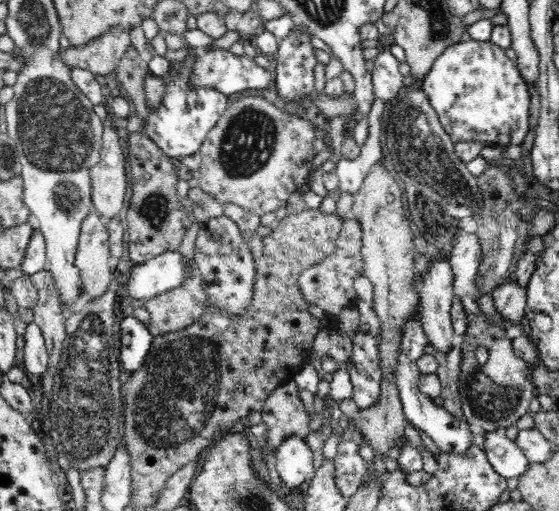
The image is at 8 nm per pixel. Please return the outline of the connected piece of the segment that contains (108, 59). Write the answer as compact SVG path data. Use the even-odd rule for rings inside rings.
M113 25L103 35L92 39L87 46L63 50L60 58L69 68L79 67L95 75L107 75L116 69L129 45L132 45L129 32Z

